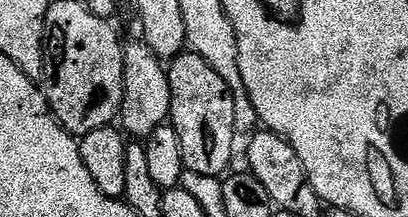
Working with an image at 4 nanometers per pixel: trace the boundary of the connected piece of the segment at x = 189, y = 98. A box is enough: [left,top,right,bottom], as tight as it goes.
[167,51,236,178]

